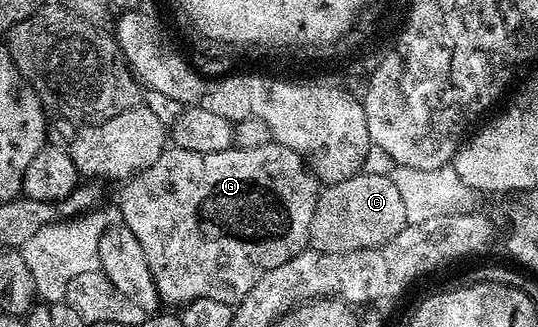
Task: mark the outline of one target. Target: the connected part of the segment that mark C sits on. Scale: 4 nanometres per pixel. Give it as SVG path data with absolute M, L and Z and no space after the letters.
M362 171L334 185L325 185L318 192L308 248L317 253L348 253L350 249L385 245L408 224L402 196L391 177Z

